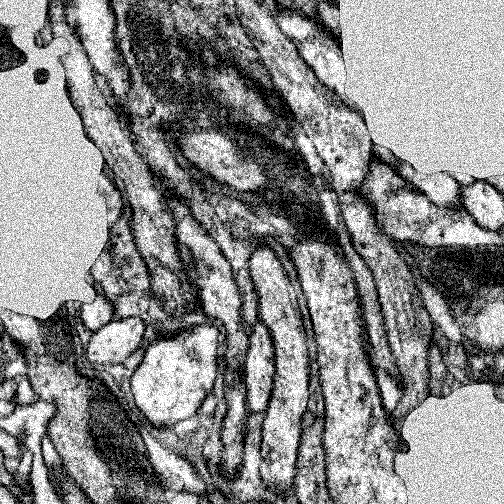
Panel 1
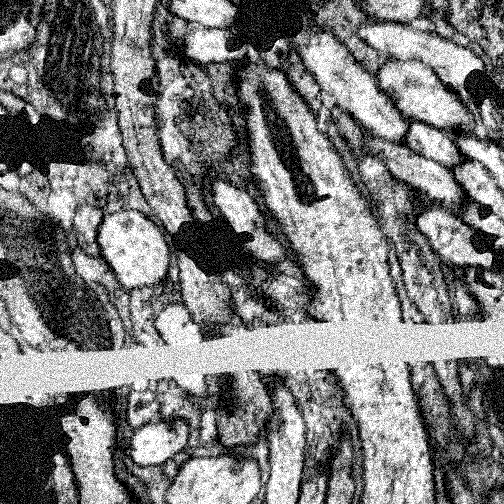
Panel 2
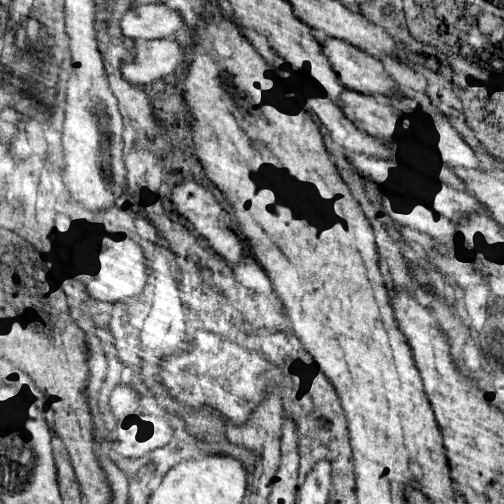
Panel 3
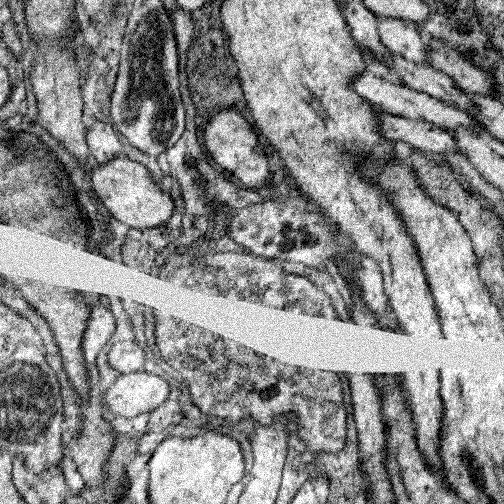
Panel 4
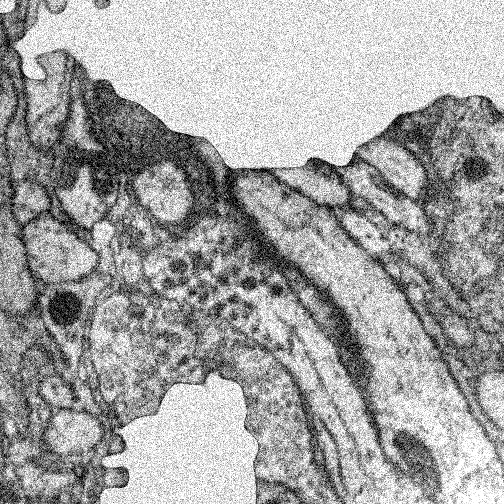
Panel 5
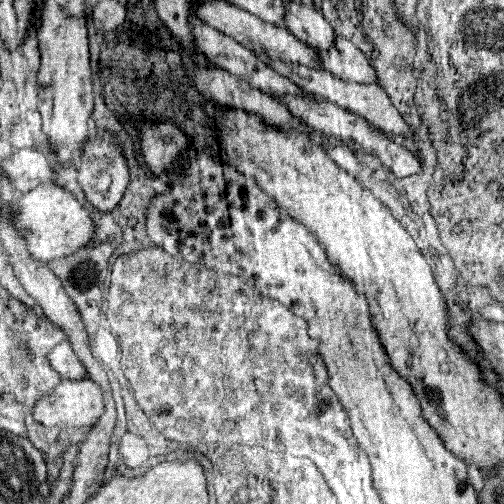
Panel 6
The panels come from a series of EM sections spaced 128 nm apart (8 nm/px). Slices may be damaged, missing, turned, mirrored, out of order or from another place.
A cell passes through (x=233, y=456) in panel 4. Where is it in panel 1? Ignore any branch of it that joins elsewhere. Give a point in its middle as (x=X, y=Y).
(x=180, y=369)

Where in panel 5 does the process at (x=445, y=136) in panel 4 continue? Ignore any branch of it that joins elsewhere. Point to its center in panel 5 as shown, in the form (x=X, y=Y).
(x=318, y=182)

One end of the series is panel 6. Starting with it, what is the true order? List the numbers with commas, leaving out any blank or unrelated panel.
6, 5, 4, 3, 2, 1

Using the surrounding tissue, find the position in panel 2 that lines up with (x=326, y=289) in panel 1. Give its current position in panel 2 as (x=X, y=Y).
(x=382, y=400)

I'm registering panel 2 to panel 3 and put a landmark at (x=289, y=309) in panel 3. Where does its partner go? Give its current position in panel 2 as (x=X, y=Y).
(x=294, y=305)

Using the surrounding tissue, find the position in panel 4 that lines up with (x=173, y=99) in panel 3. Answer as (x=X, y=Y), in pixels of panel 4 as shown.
(x=237, y=27)

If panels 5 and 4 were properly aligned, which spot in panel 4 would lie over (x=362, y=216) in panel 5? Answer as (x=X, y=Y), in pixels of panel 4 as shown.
(x=425, y=152)

